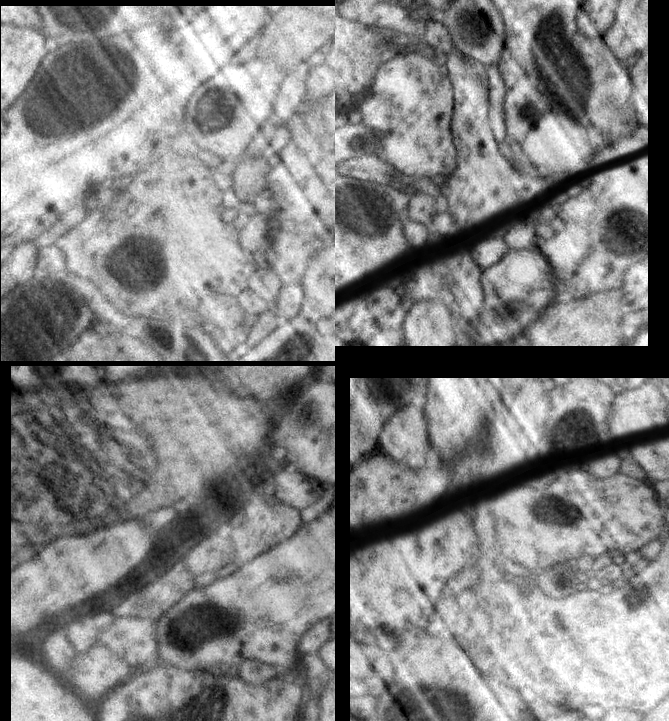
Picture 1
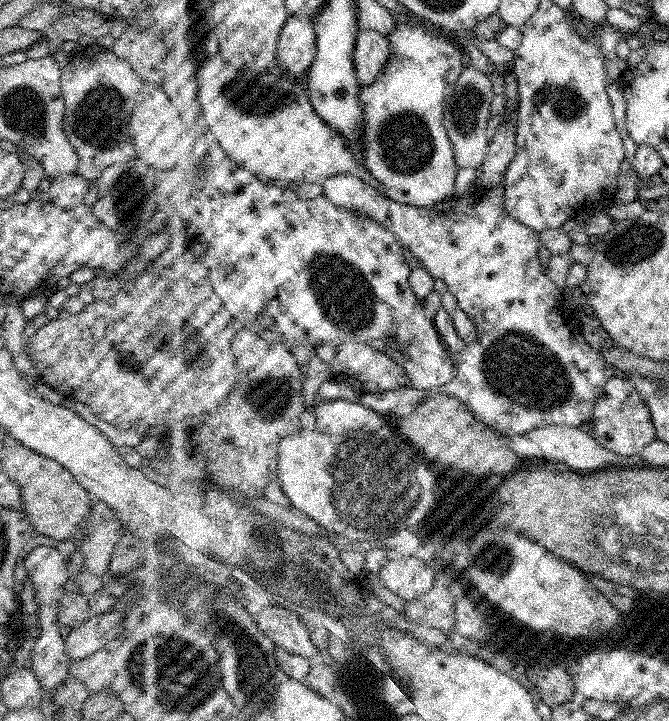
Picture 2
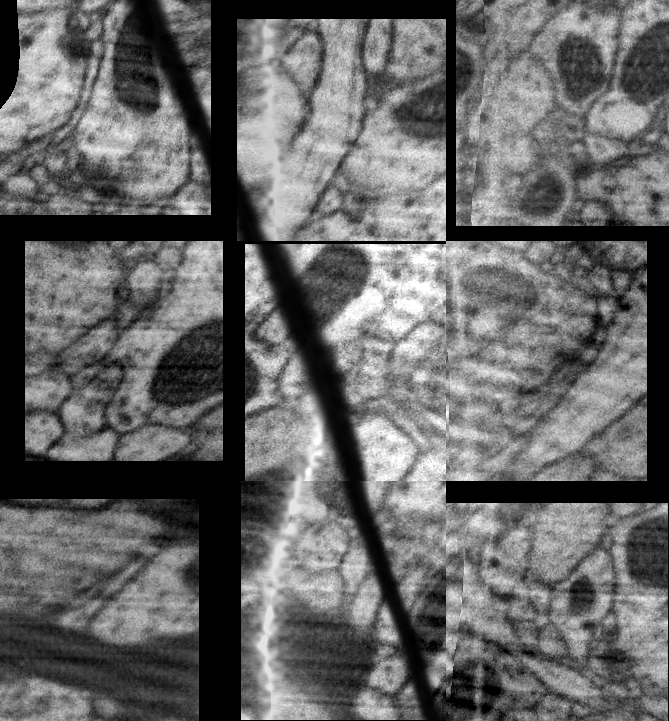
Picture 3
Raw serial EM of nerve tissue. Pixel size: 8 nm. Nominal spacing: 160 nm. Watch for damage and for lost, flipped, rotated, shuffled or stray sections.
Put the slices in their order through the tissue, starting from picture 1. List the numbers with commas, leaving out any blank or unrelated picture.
1, 2, 3

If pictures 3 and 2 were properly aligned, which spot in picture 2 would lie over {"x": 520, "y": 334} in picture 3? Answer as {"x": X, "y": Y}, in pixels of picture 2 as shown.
{"x": 123, "y": 367}

